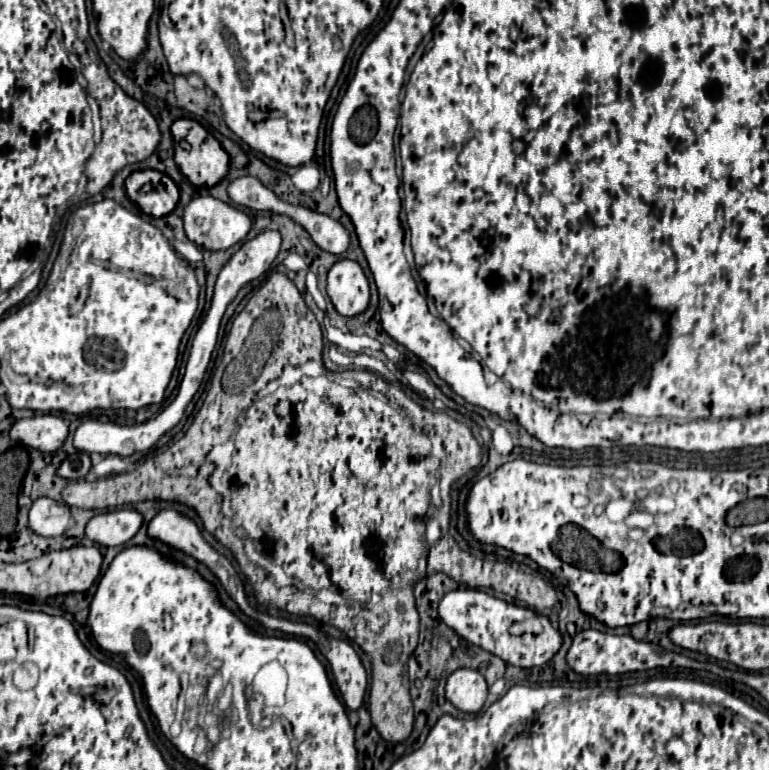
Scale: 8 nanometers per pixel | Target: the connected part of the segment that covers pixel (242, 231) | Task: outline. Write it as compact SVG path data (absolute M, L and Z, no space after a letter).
M194 197L184 209L184 229L186 229L186 237L198 247L204 247L208 251L226 251L248 235L250 217L232 205L222 203L220 199Z

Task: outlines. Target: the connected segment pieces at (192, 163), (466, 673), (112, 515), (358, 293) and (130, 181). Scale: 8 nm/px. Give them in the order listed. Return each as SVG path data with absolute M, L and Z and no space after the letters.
M178 119L172 125L172 137L174 137L174 161L178 163L180 171L190 179L196 187L214 187L218 185L230 169L230 157L222 149L222 145L194 119Z
M456 669L446 681L446 699L464 713L480 711L486 697L486 679L476 669Z
M122 507L94 515L86 525L86 537L94 543L112 547L130 541L142 527L142 513L132 507Z
M340 259L328 271L328 297L340 315L362 313L370 303L370 285L362 267L352 259Z
M154 169L132 173L126 179L126 193L150 217L170 215L180 201L176 183Z

